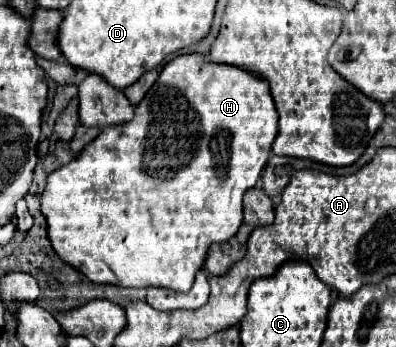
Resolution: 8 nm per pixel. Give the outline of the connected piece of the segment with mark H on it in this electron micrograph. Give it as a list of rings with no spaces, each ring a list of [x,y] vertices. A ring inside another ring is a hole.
[[[187,54],[173,58],[159,74],[157,82],[149,88],[147,96],[135,108],[135,116],[127,124],[119,124],[119,128],[103,128],[99,136],[83,148],[79,156],[75,156],[69,164],[53,170],[47,176],[45,190],[41,194],[41,214],[47,220],[47,236],[53,250],[59,258],[85,274],[93,284],[115,284],[125,288],[171,288],[179,292],[187,292],[193,286],[195,274],[203,268],[207,252],[215,242],[227,242],[235,236],[241,220],[243,220],[243,196],[249,188],[255,188],[261,172],[271,154],[271,144],[277,136],[277,110],[269,92],[269,84],[247,70],[227,64],[207,62],[201,54]]]

